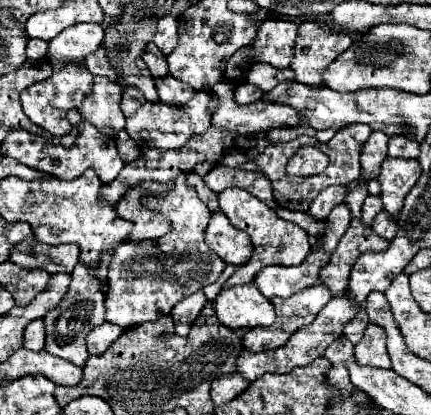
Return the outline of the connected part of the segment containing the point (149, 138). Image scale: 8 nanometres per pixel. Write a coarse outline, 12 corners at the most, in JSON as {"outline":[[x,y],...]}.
{"outline":[[124,88],[126,132],[138,146],[182,148],[212,122],[206,94],[182,106]]}

